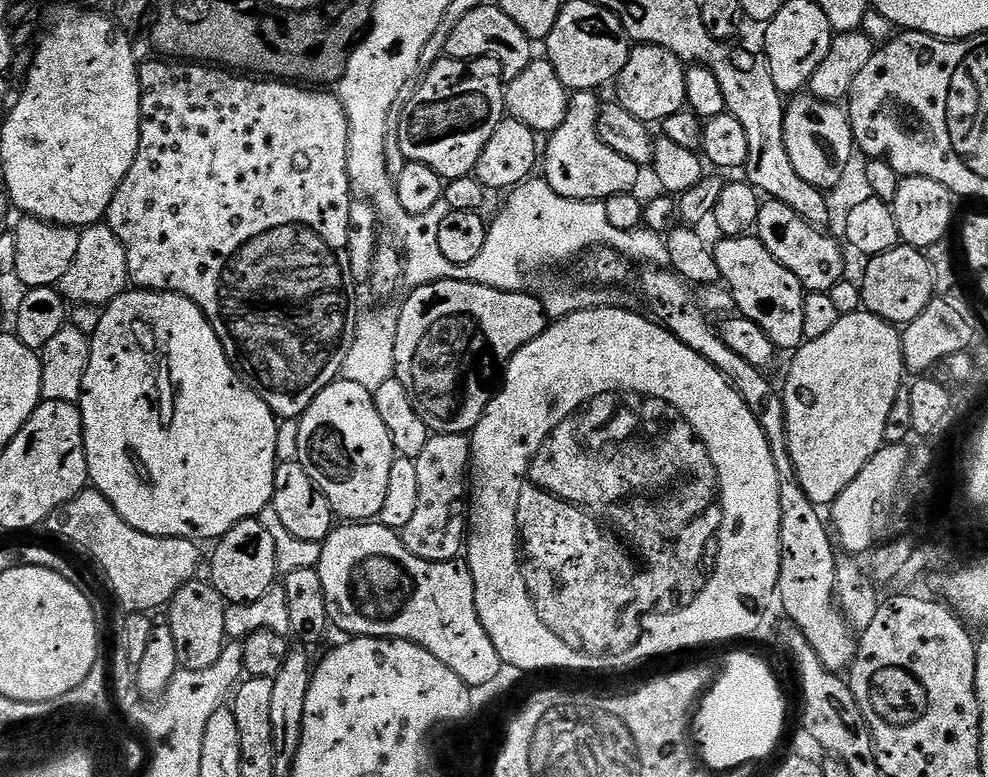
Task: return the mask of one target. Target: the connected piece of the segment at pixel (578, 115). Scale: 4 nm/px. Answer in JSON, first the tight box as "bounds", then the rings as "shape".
{"bounds":[542,92,641,200],"shape":[[[572,92],[562,126],[547,137],[548,145],[542,148],[542,176],[554,194],[575,200],[609,200],[614,194],[626,194],[635,189],[640,180],[641,165],[622,158],[602,142],[598,134],[598,118],[602,100],[596,92]]]}

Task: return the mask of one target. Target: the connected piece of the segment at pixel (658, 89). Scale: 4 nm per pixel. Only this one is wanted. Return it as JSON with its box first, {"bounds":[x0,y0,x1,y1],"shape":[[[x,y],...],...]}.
{"bounds":[615,44,687,123],"shape":[[[656,44],[635,45],[628,53],[626,66],[615,81],[616,102],[644,123],[661,123],[670,114],[680,112],[687,103],[686,72],[683,61],[664,47],[658,47]]]}

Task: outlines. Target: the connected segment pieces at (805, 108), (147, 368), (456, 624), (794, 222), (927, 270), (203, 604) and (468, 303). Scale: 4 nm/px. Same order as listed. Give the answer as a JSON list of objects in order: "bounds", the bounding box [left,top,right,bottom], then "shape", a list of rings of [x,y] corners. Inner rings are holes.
[{"bounds":[784,94,854,190],"shape":[[[796,94],[787,101],[784,109],[784,141],[786,142],[786,154],[790,154],[790,162],[802,178],[802,182],[810,182],[810,186],[821,190],[836,188],[844,180],[848,172],[848,163],[854,153],[854,141],[852,139],[852,123],[848,121],[848,113],[839,103],[831,100],[820,100],[811,94]]]},{"bounds":[78,290,278,542],"shape":[[[125,290],[118,298],[114,298],[109,304],[103,305],[100,321],[96,324],[96,329],[90,332],[91,344],[89,346],[89,365],[86,366],[85,381],[82,382],[82,392],[78,407],[82,414],[82,426],[84,427],[84,449],[86,450],[86,462],[88,463],[88,478],[91,487],[95,491],[100,492],[110,502],[110,506],[114,506],[114,510],[118,510],[118,514],[130,526],[134,526],[134,530],[142,530],[142,534],[150,534],[151,536],[173,536],[174,538],[182,538],[183,540],[194,540],[197,542],[215,542],[220,537],[227,534],[238,522],[243,520],[251,520],[259,517],[262,509],[269,507],[274,494],[274,474],[276,473],[276,443],[278,442],[278,417],[270,410],[270,406],[266,406],[266,402],[262,402],[262,398],[256,392],[249,389],[248,385],[241,380],[235,368],[232,366],[231,360],[224,352],[222,342],[218,338],[218,334],[214,334],[214,330],[210,326],[210,322],[202,314],[202,310],[194,302],[190,302],[190,298],[180,296],[177,292],[145,292],[143,290]]]},{"bounds":[315,522,501,687],"shape":[[[344,522],[320,544],[320,562],[315,570],[322,578],[322,594],[326,594],[326,610],[333,629],[341,628],[349,637],[378,636],[394,640],[410,640],[454,670],[468,687],[482,686],[497,674],[501,659],[490,634],[482,626],[476,609],[474,578],[463,559],[430,562],[406,550],[401,533],[379,522]]]},{"bounds":[754,199,845,293],"shape":[[[765,199],[760,206],[760,213],[754,225],[755,235],[774,254],[798,282],[802,282],[805,293],[827,292],[838,282],[845,279],[844,272],[844,252],[841,241],[835,240],[832,236],[827,236],[827,231],[814,227],[810,222],[806,222],[790,206],[786,206],[777,200]],[[840,244],[841,248],[840,249]],[[844,251],[844,252],[843,252]]]},{"bounds":[859,246,936,326],"shape":[[[901,246],[867,261],[864,277],[859,277],[860,299],[867,311],[895,326],[903,326],[918,318],[934,299],[936,291],[932,268],[925,253],[918,248]]]},{"bounds":[166,578,229,670],"shape":[[[197,578],[182,585],[174,598],[166,605],[166,623],[174,634],[174,646],[178,646],[178,662],[183,670],[206,670],[218,662],[226,641],[226,610],[229,605],[211,583]]]},{"bounds":[394,280,550,436],"shape":[[[439,280],[433,284],[423,284],[417,288],[412,288],[409,293],[396,316],[396,337],[394,338],[395,379],[400,380],[402,386],[406,386],[406,390],[414,402],[414,410],[418,410],[422,422],[426,422],[426,426],[433,433],[445,432],[446,434],[458,434],[459,436],[471,434],[478,426],[486,406],[492,401],[494,389],[497,387],[498,377],[501,375],[502,369],[514,358],[514,354],[518,354],[518,350],[522,350],[522,346],[534,342],[534,338],[538,338],[547,330],[550,321],[544,309],[544,304],[539,295],[533,294],[531,296],[531,291],[528,290],[503,292],[502,290],[494,290],[490,286],[475,284],[469,280]]]}]

